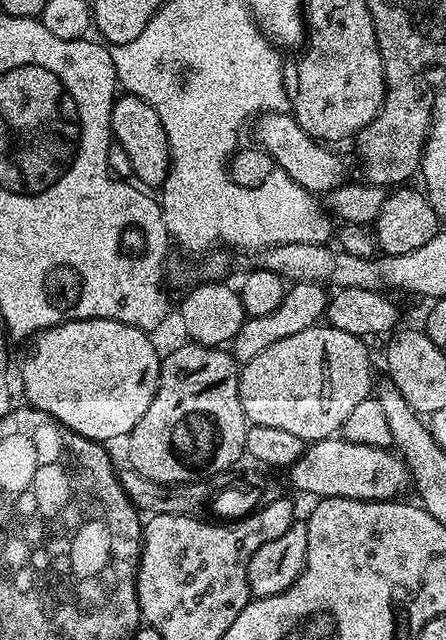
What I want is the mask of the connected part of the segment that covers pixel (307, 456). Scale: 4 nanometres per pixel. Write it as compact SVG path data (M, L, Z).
M340 436L306 445L303 456L293 463L289 478L297 490L314 494L314 499L358 498L364 502L397 500L411 486L409 469L392 449L380 450L367 444L351 444Z

